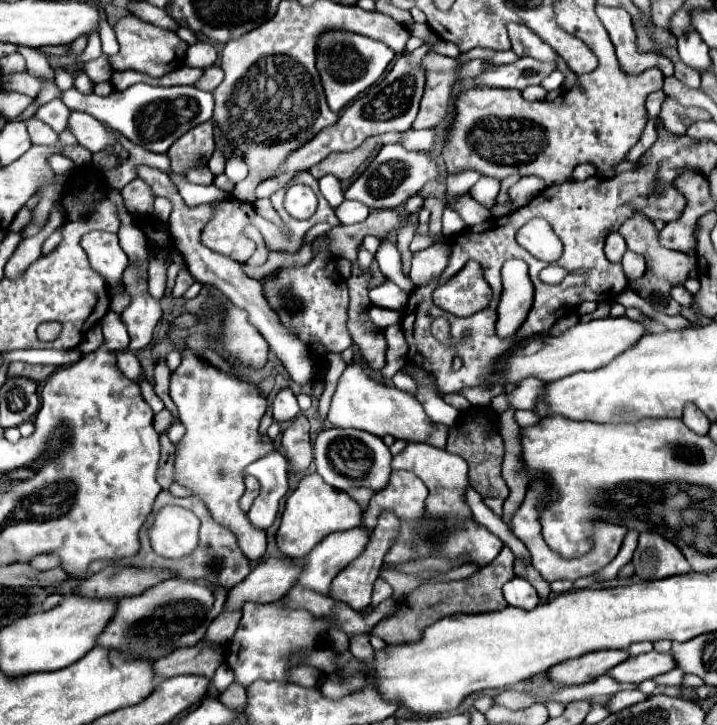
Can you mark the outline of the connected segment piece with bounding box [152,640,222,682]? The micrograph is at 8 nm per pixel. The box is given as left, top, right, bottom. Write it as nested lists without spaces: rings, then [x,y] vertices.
[[[206,640],[200,646],[190,646],[188,650],[174,650],[172,654],[158,658],[152,662],[156,682],[180,676],[180,674],[194,674],[212,678],[216,668],[220,666],[220,646],[210,646]]]

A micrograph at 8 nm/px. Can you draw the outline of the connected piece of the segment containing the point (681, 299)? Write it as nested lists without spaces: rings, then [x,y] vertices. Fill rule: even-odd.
[[[672,286],[670,290],[670,296],[680,304],[680,306],[686,306],[686,308],[696,308],[696,302],[694,302],[694,296],[684,288],[684,286]]]

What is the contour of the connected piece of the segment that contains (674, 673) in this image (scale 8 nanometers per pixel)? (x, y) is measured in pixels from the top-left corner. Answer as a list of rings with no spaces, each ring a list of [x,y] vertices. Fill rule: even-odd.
[[[675,668],[666,674],[654,677],[653,680],[657,685],[682,685],[684,675],[685,672],[680,668]]]

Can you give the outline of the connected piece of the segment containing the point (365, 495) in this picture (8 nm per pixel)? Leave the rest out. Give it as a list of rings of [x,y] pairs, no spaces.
[[[328,428],[322,430],[314,442],[314,462],[318,474],[336,490],[346,492],[352,500],[360,504],[362,510],[368,510],[370,498],[382,490],[392,472],[392,454],[382,438],[354,430],[354,428]]]

